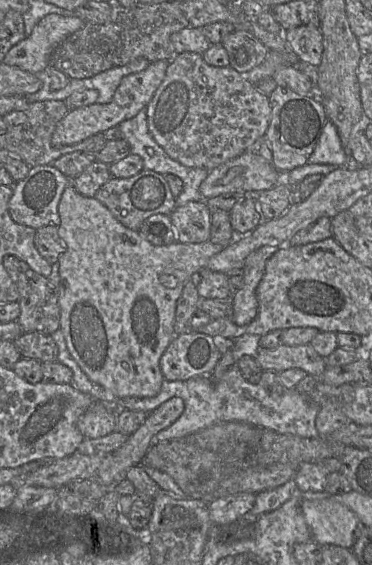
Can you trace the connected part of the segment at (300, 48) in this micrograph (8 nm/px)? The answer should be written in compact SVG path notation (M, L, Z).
M303 25L287 31L283 36L301 62L319 67L323 55L323 36L317 26Z

